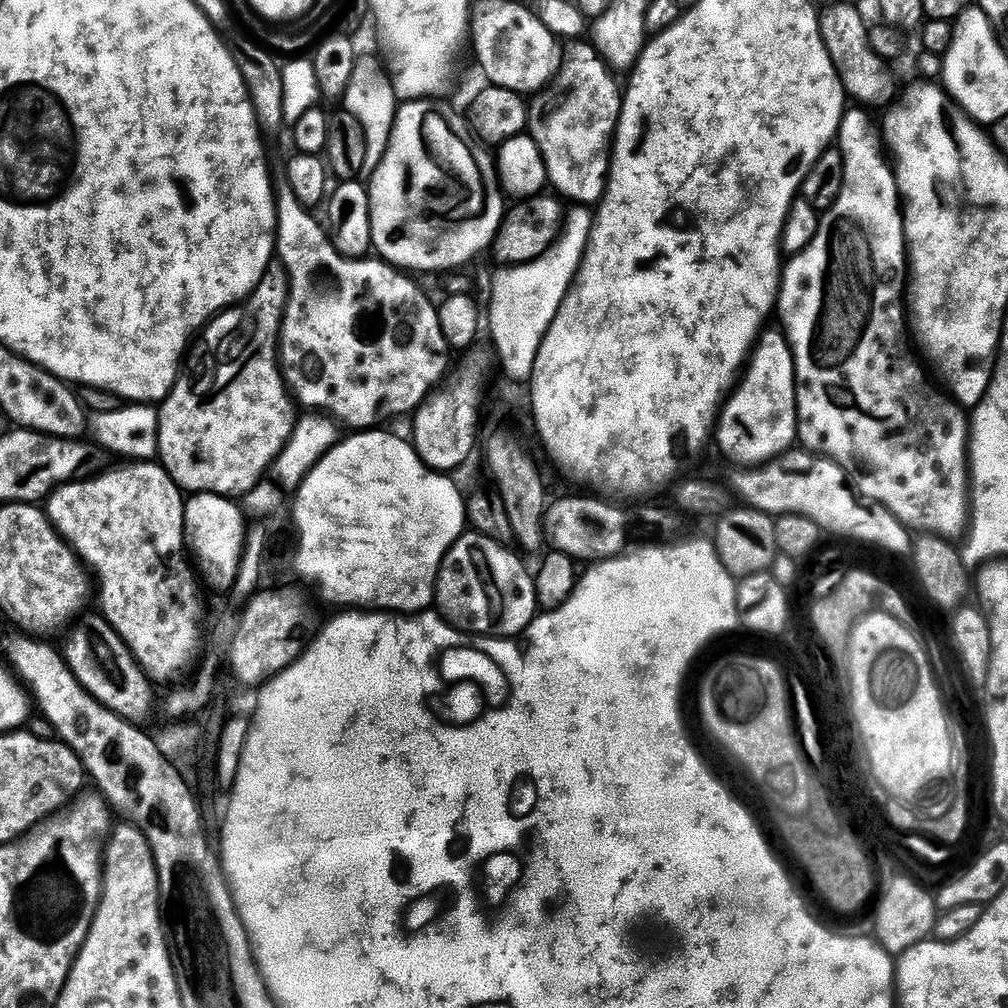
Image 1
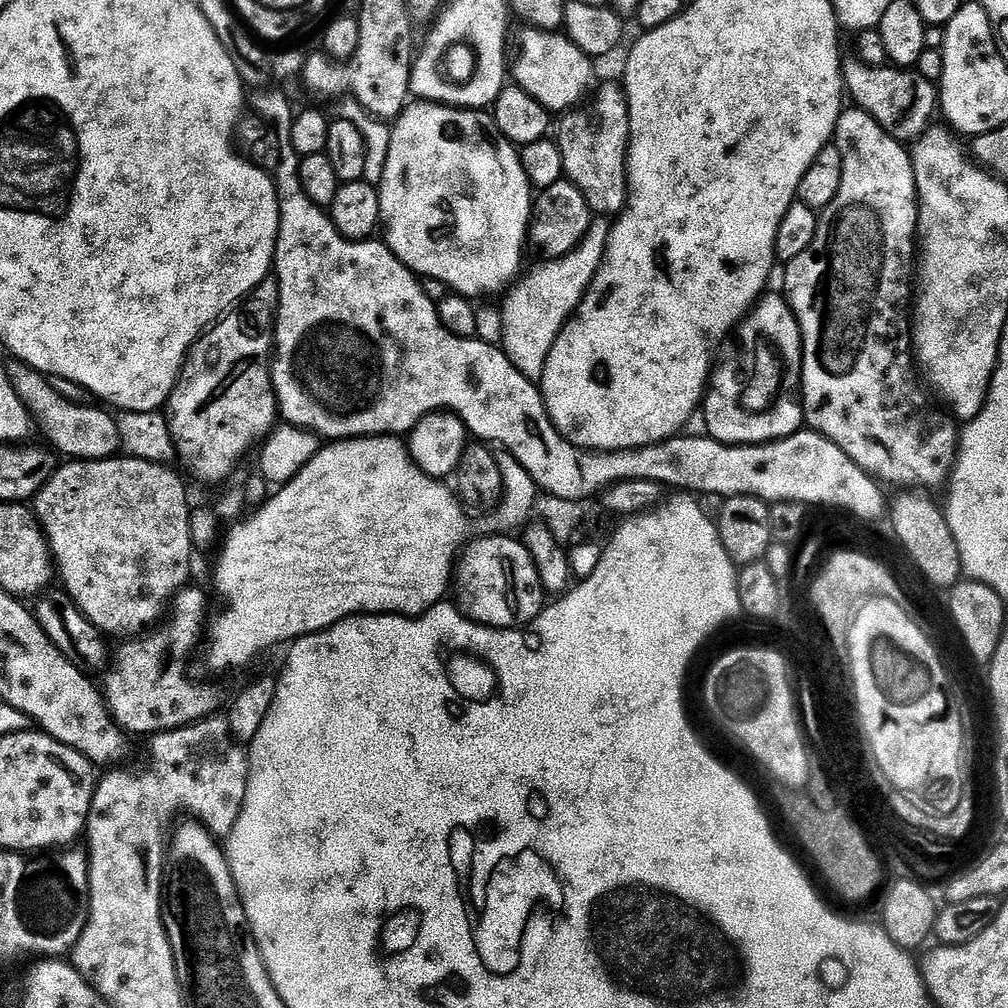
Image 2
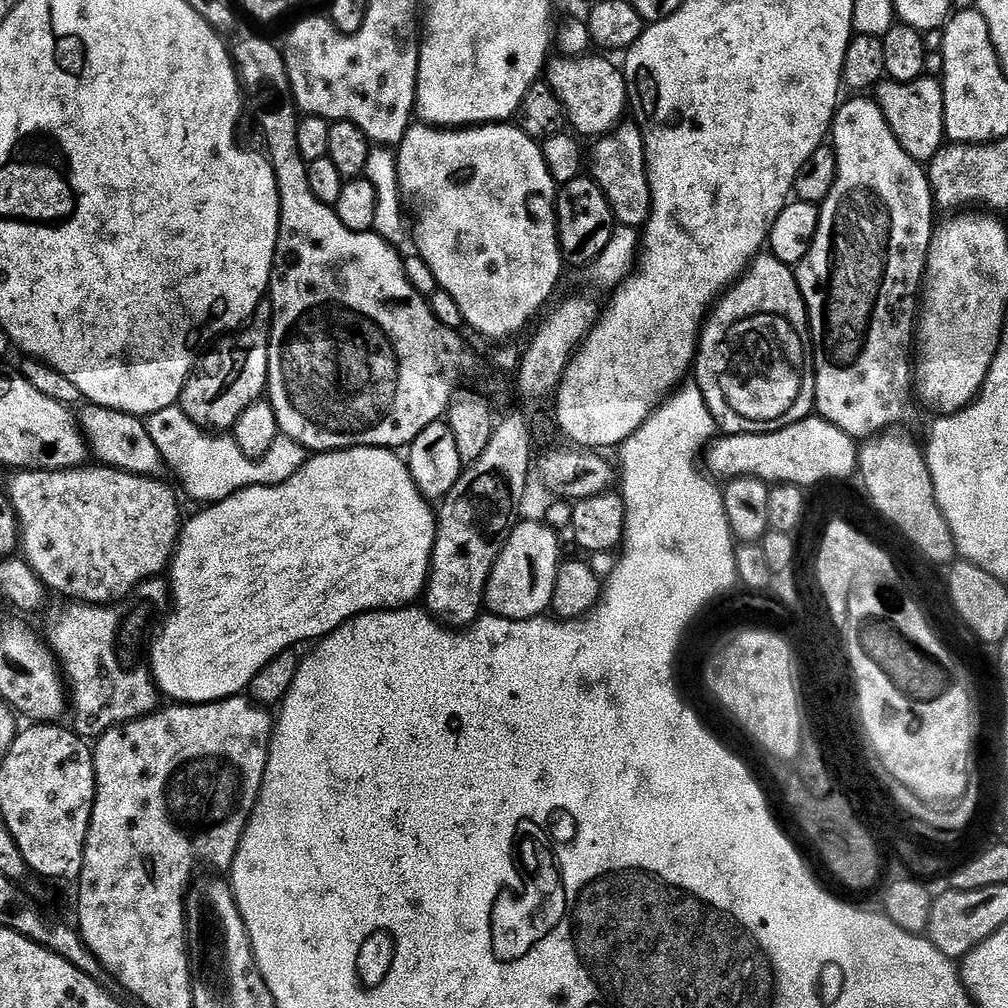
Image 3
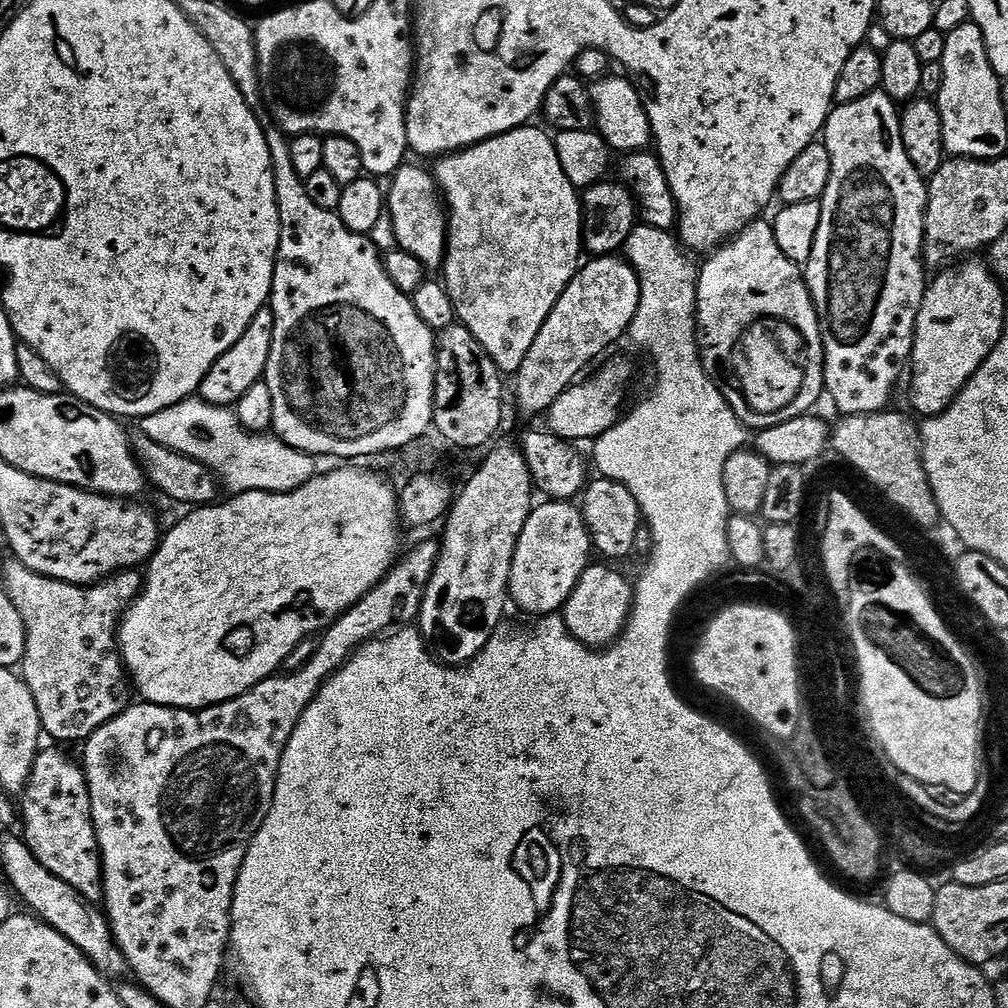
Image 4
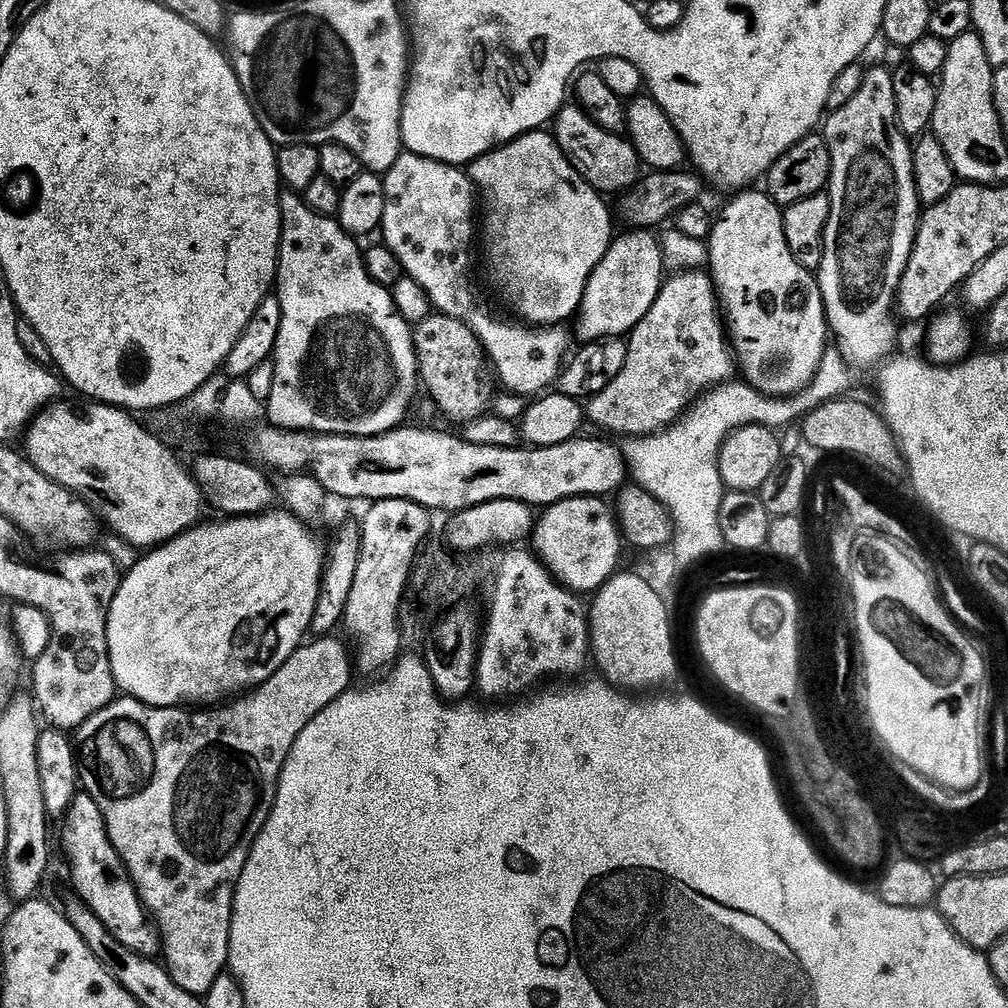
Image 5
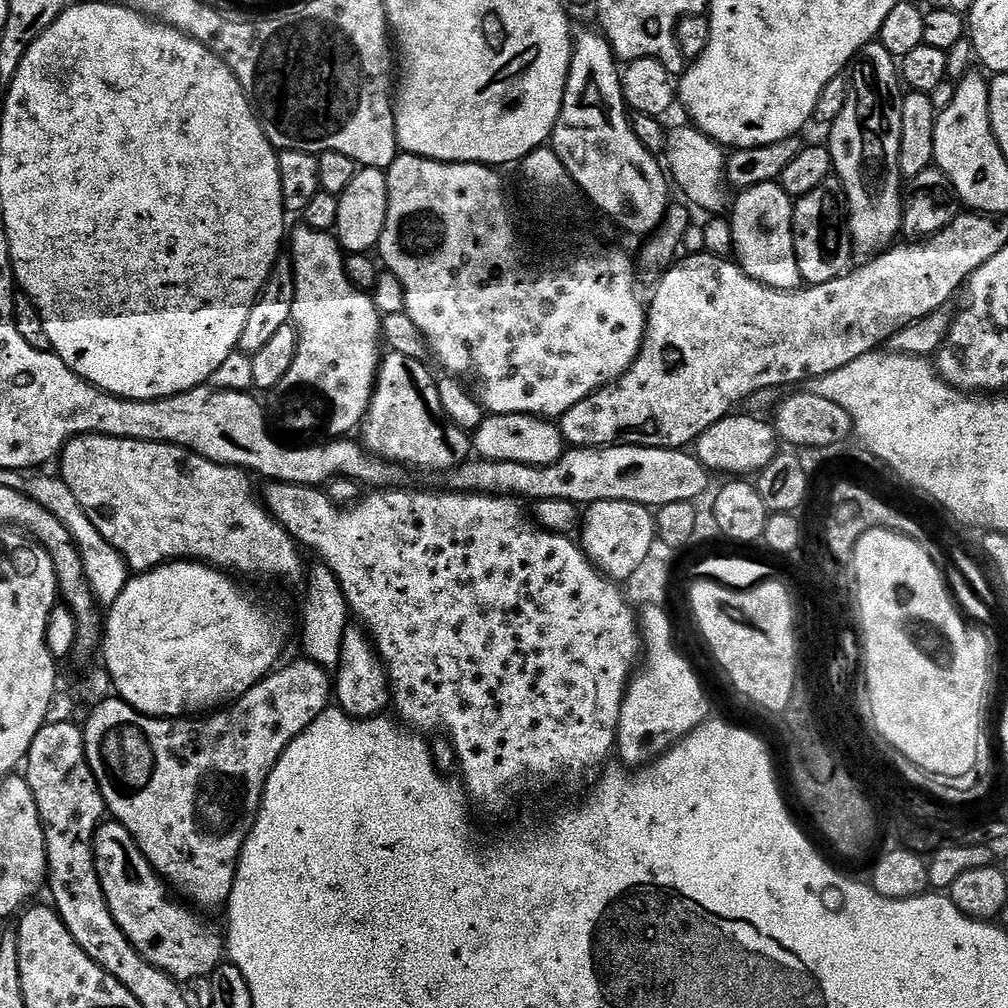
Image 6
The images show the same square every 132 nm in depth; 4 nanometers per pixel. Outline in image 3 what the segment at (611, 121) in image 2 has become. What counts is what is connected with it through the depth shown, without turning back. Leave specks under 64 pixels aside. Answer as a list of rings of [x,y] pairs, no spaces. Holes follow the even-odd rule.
[[[621,122],[612,129],[611,132],[599,137],[595,141],[596,144],[592,148],[592,157],[587,157],[586,164],[592,167],[590,171],[591,179],[602,190],[602,194],[606,194],[606,198],[612,207],[612,214],[616,217],[621,225],[632,227],[634,229],[643,229],[648,222],[648,216],[652,212],[652,195],[650,194],[650,182],[648,181],[648,172],[644,168],[646,166],[646,158],[644,157],[644,139],[640,133],[640,127],[634,122]]]

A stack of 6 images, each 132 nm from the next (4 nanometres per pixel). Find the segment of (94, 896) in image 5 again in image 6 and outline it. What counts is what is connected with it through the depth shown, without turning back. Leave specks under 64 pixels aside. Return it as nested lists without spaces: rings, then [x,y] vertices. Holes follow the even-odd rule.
[[[115,822],[101,824],[96,832],[95,846],[96,869],[102,882],[104,900],[118,922],[118,928],[142,958],[181,982],[203,981],[211,977],[213,970],[226,960],[225,933],[207,924],[202,917],[195,916],[200,914],[169,891],[126,826]]]

